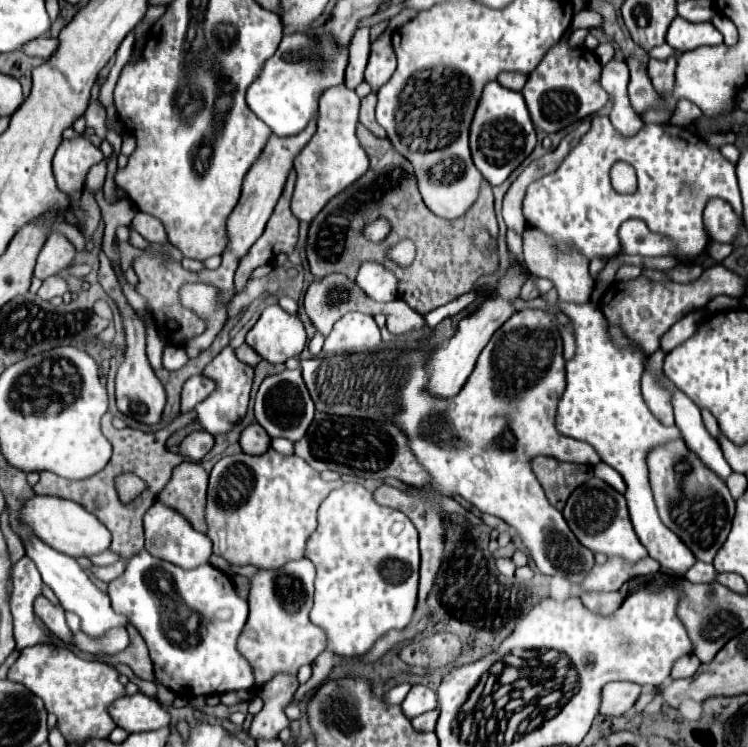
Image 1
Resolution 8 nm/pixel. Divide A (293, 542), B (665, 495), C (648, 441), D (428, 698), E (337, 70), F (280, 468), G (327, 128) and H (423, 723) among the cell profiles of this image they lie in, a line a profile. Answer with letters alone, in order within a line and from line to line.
A F
B
C
D
E
G
H

